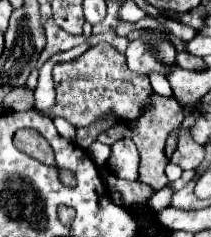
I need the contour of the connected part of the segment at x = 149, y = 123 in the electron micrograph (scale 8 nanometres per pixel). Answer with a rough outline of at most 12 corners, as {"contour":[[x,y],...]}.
{"contour":[[149,95],[129,133],[139,181],[165,187],[165,141],[183,121],[173,97]]}

